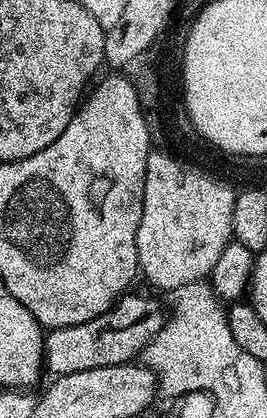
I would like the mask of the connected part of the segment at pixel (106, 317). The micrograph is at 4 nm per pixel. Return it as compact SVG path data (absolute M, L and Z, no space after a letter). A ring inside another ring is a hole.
M132 290L122 295L101 317L81 321L81 325L53 327L43 341L43 361L52 376L81 373L81 369L105 369L105 365L132 362L163 327L165 307L151 295Z

